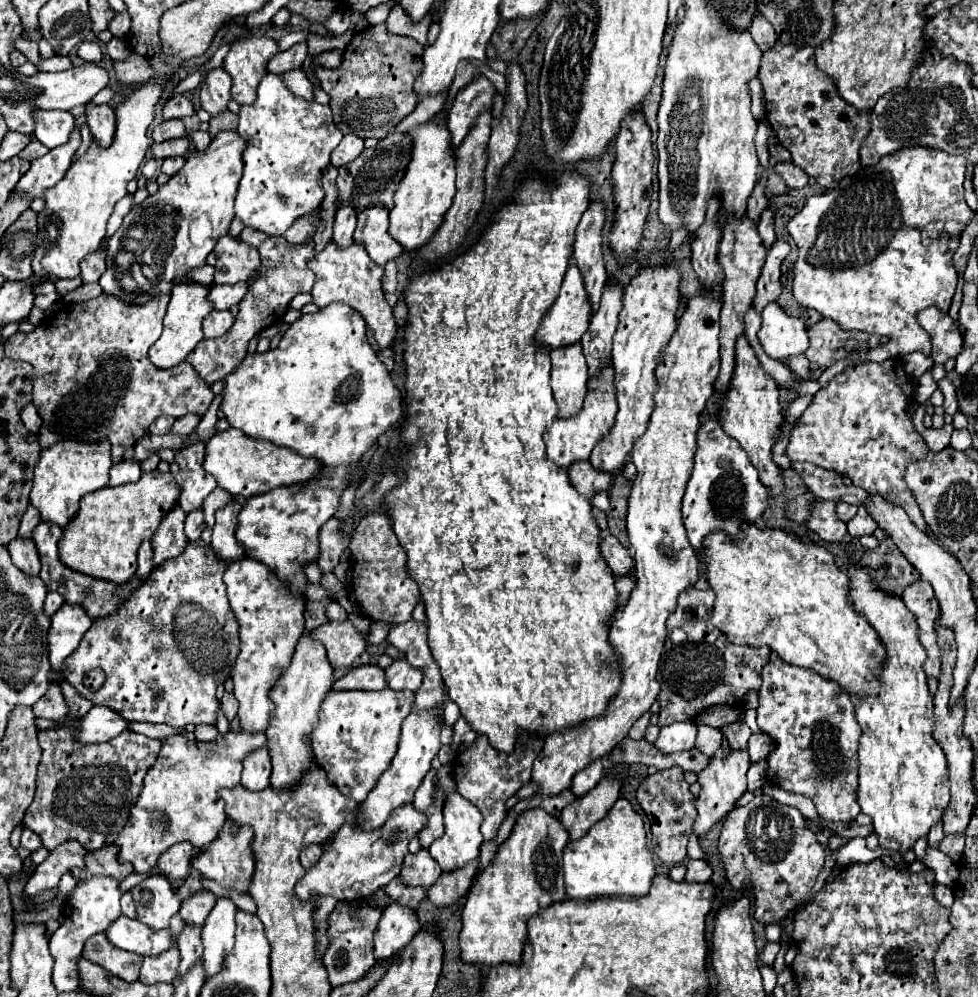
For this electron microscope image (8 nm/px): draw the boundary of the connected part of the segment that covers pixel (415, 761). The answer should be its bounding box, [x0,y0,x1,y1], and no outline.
[361,710,441,828]

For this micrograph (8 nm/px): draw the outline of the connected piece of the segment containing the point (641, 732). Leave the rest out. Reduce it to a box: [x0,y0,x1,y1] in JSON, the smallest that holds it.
[629,712,651,740]

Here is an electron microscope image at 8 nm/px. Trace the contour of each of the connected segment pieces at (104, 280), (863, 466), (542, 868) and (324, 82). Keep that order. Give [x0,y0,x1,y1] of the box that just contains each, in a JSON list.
[[99,130,247,304],[785,358,929,530],[459,808,569,970],[315,24,425,140]]

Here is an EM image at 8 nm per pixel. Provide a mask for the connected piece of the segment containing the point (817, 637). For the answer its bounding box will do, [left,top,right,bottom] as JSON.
[703,524,885,694]

